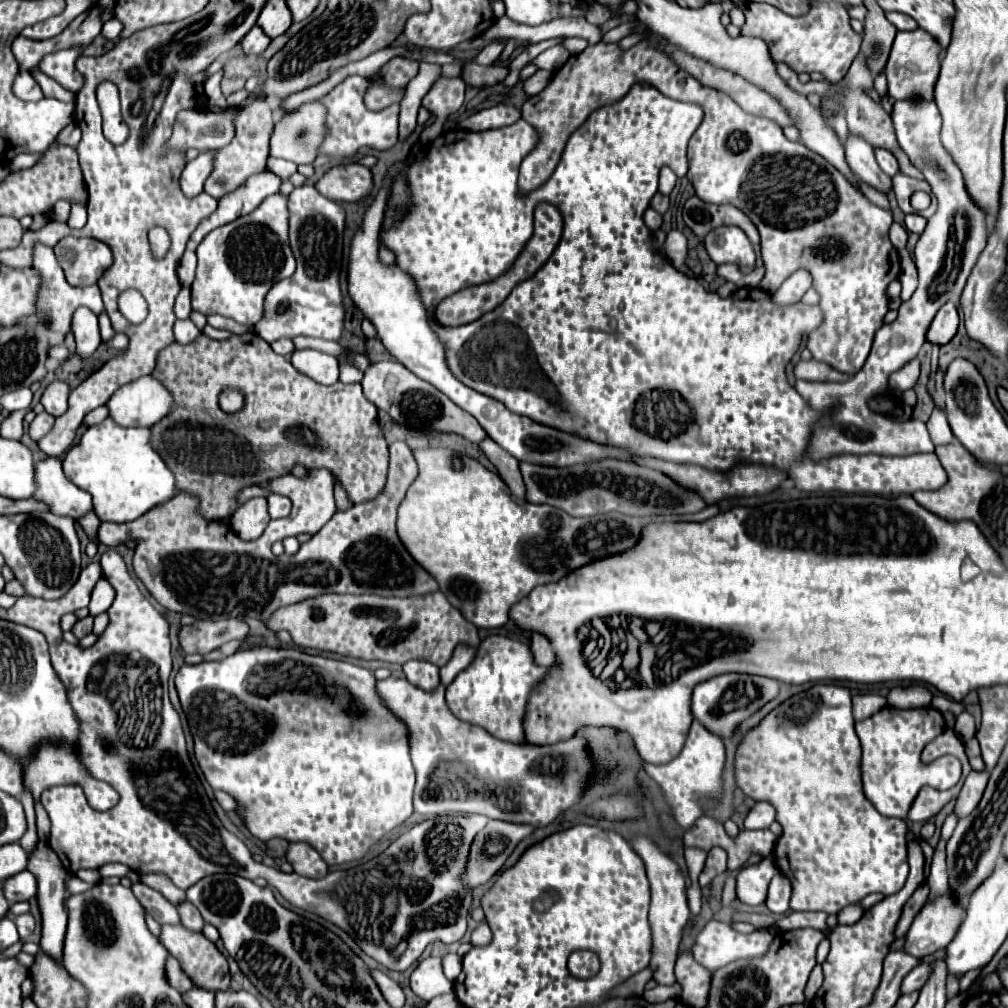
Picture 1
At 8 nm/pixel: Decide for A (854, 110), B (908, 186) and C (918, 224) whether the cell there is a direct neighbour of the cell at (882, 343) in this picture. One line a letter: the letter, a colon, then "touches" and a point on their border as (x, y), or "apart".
A: touches (901, 147)
B: touches (929, 185)
C: touches (924, 228)

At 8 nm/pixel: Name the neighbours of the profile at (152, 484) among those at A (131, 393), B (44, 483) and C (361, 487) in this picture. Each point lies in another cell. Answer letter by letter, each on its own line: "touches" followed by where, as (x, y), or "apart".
A: touches (127, 426)
B: touches (77, 485)
C: touches (163, 459)

